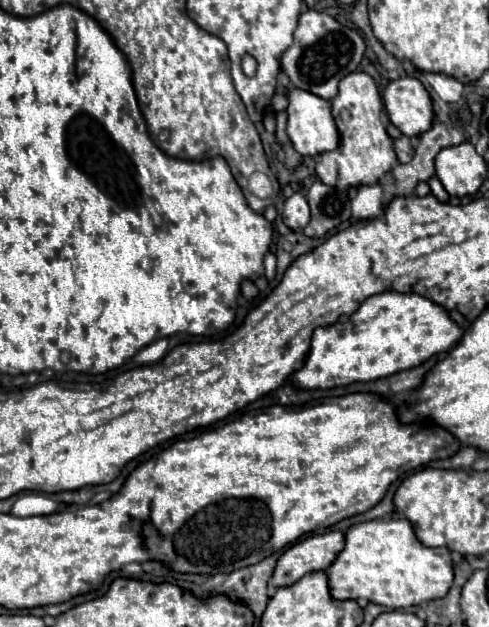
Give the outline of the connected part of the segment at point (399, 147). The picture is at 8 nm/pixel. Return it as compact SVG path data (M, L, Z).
M400 136L398 140L394 140L394 150L398 154L398 162L402 162L402 164L410 162L414 156L414 148L412 148L408 136Z

